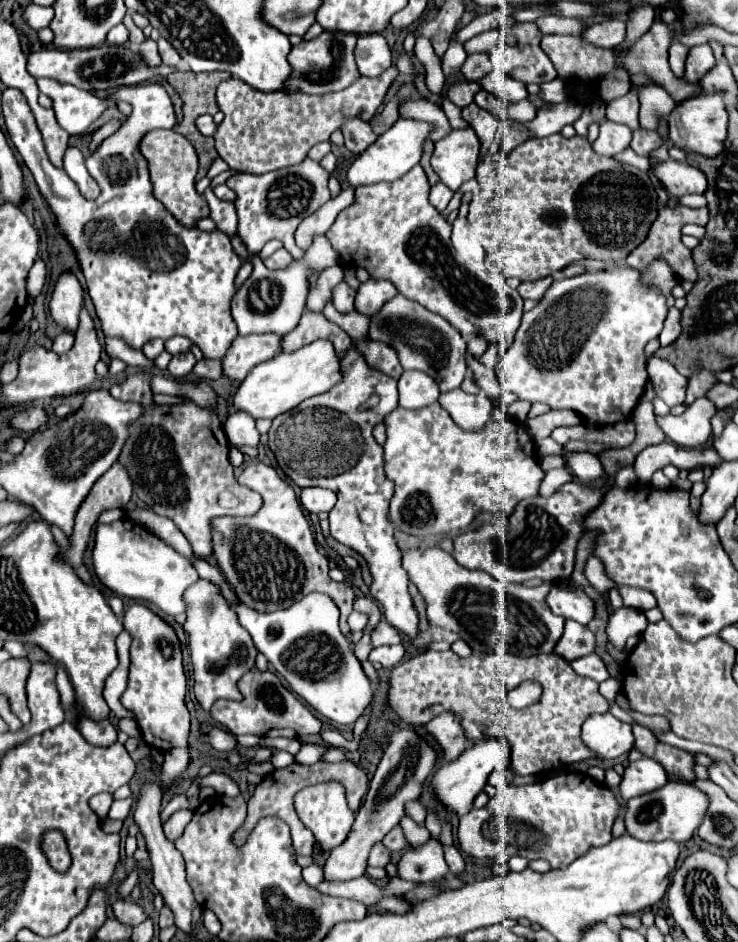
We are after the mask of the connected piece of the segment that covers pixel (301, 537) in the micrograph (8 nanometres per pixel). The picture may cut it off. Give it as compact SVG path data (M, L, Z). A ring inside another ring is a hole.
M259 461L248 463L238 482L258 491L264 505L252 517L218 517L214 525L214 555L236 597L256 611L276 611L290 607L312 591L326 593L340 609L340 631L348 635L350 627L346 617L352 613L354 591L350 585L330 579L328 559L318 553L308 519L290 483L286 483L274 467ZM258 533L272 535L274 539L264 539L264 549L258 549L260 543L254 541Z

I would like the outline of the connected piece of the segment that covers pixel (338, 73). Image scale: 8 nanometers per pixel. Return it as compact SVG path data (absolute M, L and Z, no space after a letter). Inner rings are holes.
M322 31L318 37L310 41L300 41L298 45L292 45L292 53L288 53L288 63L292 65L292 77L288 77L290 81L288 85L292 85L292 89L300 89L302 93L310 95L322 95L346 89L360 77L354 61L354 45L356 45L354 33L332 33L332 31Z

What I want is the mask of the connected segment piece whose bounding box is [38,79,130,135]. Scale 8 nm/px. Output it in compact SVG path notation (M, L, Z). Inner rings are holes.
M38 79L38 89L52 99L56 121L70 135L86 131L90 123L106 111L108 105L116 101L130 103L130 87L118 89L118 93L108 97L106 103L92 91L72 87L56 79Z

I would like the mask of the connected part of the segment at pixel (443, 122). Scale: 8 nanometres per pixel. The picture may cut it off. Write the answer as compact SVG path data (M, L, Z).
M428 99L422 101L414 101L414 103L406 103L400 107L400 115L408 117L408 119L420 119L420 121L428 121L432 125L436 125L436 131L432 133L432 141L440 141L450 133L452 127L448 123L448 117L444 115L442 107L434 105Z

